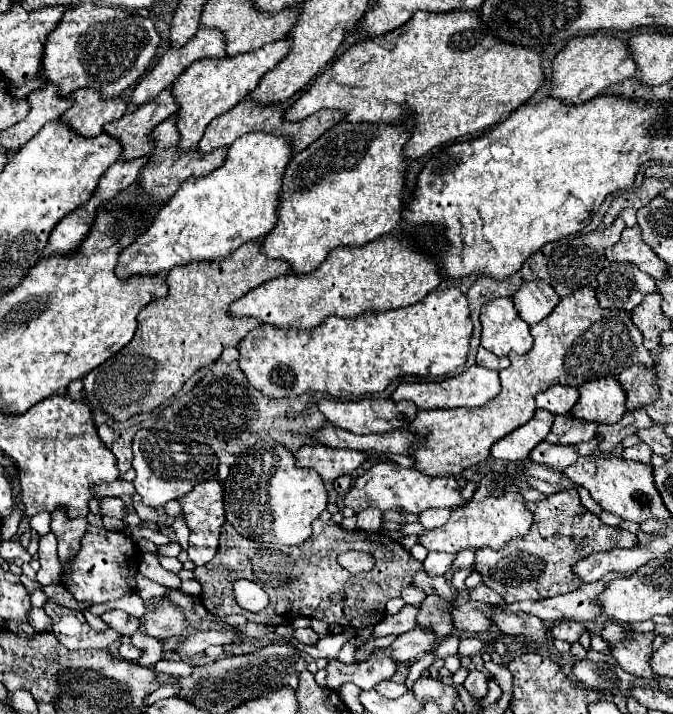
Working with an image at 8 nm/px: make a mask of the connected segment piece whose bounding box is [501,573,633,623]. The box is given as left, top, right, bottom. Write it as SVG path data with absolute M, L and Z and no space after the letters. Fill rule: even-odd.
M607 573L595 583L585 583L575 593L557 595L551 599L541 601L525 601L525 603L505 603L501 609L505 613L527 613L535 615L543 621L561 621L561 619L575 619L575 621L595 621L601 615L601 605L597 605L597 597L605 591L605 587L613 579L629 577L633 573Z

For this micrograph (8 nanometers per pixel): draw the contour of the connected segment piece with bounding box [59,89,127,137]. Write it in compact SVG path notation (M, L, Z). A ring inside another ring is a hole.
M79 89L73 93L73 107L59 117L81 137L97 137L103 133L103 125L119 119L127 109L125 101L117 97L113 101L101 101L93 89Z

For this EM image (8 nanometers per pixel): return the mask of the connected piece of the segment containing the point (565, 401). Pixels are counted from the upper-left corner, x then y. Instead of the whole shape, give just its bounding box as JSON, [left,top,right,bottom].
[535,385,579,415]

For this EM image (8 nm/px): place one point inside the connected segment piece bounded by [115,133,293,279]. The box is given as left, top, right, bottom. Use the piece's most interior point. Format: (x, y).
(209, 217)

